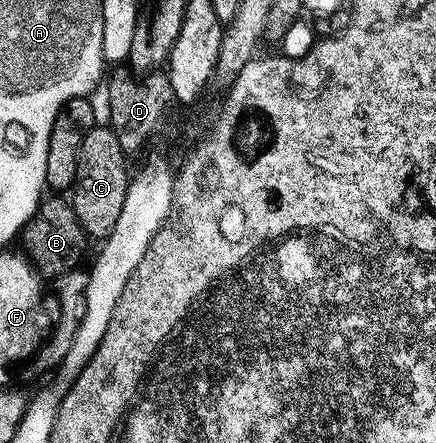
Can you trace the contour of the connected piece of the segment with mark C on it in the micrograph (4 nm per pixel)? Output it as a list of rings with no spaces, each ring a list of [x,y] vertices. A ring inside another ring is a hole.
[[[95,128],[86,134],[78,156],[76,184],[70,191],[70,201],[89,239],[106,240],[114,228],[118,228],[118,216],[122,216],[122,208],[126,208],[130,185],[128,164],[130,158],[124,154],[118,136],[111,128]]]

